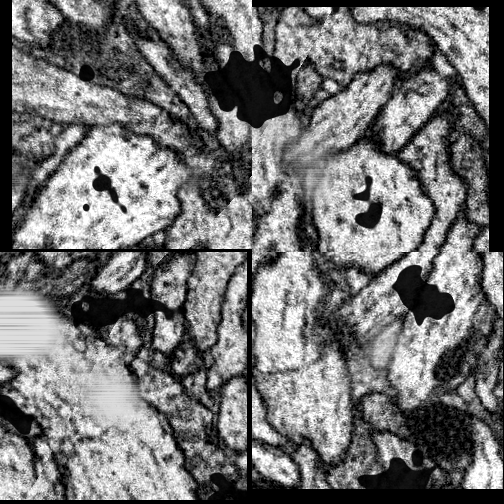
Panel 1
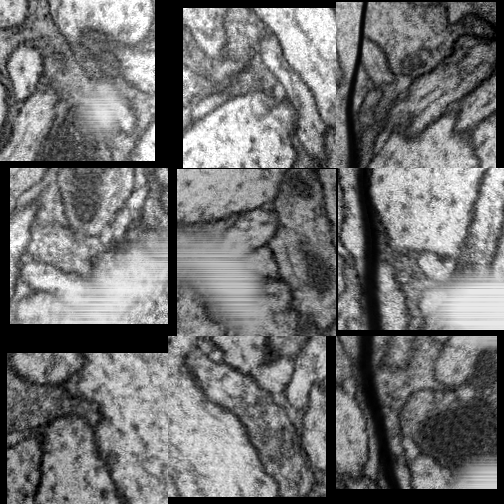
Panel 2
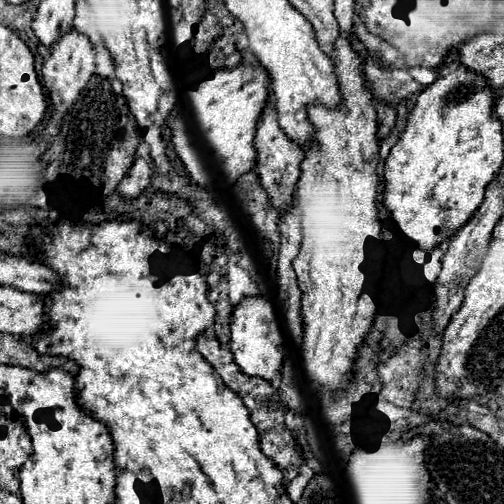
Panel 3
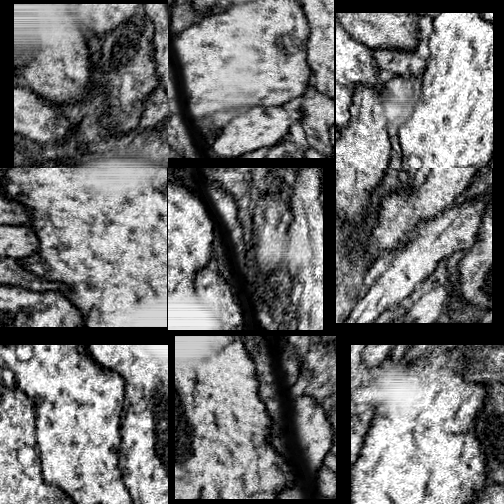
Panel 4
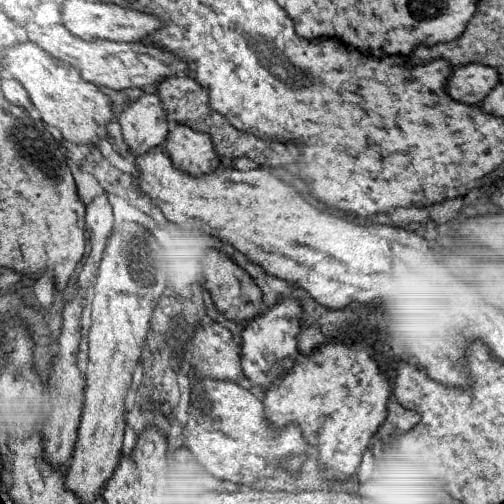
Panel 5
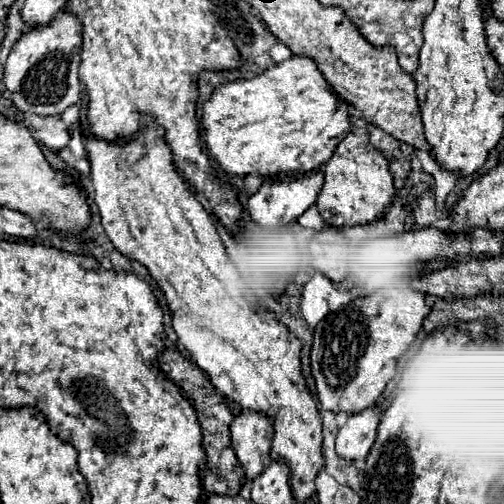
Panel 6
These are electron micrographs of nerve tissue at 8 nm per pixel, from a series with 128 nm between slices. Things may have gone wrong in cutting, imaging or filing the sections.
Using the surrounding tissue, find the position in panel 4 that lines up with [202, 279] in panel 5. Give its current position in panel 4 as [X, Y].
[301, 195]

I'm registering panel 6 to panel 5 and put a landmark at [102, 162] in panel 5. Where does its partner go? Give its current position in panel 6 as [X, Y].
[329, 464]

